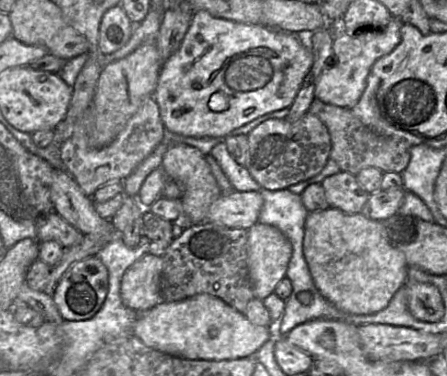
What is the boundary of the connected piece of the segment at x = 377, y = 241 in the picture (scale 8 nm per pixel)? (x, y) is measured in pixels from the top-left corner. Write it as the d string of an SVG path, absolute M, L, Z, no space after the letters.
M334 207L309 212L304 227L303 253L317 290L347 313L368 315L383 310L407 281L405 255L390 242L384 222L372 220L361 213L347 214Z

